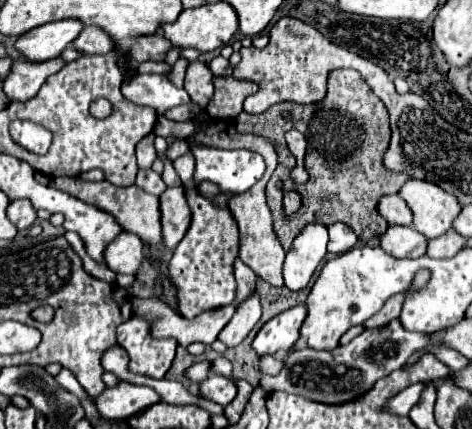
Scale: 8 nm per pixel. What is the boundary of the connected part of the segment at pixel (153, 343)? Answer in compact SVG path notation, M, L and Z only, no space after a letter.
M133 316L131 320L119 324L116 332L117 343L127 350L131 360L131 372L146 374L155 379L165 376L176 354L178 342L175 338L154 338L149 322L141 316Z

